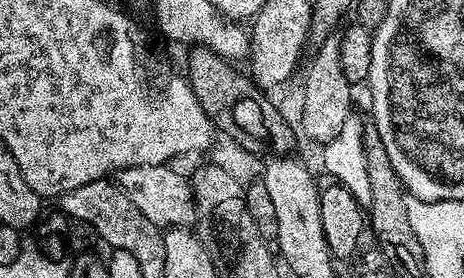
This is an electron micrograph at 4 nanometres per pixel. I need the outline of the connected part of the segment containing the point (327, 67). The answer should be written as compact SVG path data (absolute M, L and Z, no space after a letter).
M333 35L319 42L316 54L308 65L308 74L304 77L304 106L300 109L300 125L304 133L312 141L317 141L320 147L328 144L342 131L342 123L353 116L352 89L353 82L346 79L342 71L342 59L340 58L340 37Z

